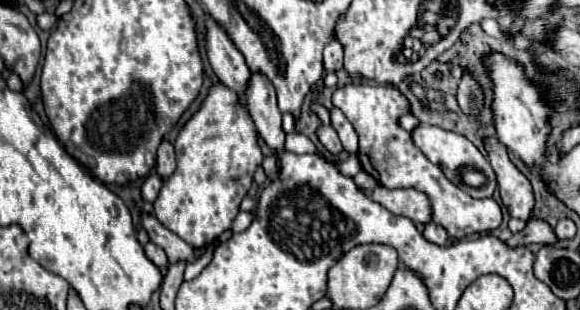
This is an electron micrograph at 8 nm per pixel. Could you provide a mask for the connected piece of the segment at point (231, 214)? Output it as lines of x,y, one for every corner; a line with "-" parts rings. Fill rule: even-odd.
218,84
210,88
200,110
184,124
174,148
178,158
178,170
164,182
158,200
154,202
154,216
190,246
204,248
212,244
224,230
230,230
236,214
240,212
240,202
248,194
254,172
262,162
258,134
248,110
238,102
238,96
224,84

